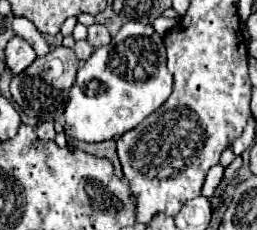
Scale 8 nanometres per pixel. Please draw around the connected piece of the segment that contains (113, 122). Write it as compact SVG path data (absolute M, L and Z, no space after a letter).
M128 21L108 45L98 47L78 69L76 85L70 91L64 111L66 135L86 143L118 139L166 103L172 89L174 75L166 67L166 47L162 37L152 25Z

